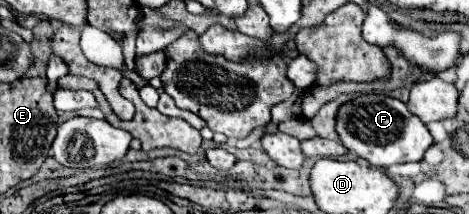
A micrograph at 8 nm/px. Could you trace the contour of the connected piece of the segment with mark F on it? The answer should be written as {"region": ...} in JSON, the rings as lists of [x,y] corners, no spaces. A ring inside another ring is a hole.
{"region":[[[356,95],[338,111],[336,131],[350,153],[366,159],[372,167],[390,167],[396,163],[420,161],[426,149],[434,143],[428,127],[410,109],[388,95]]]}

